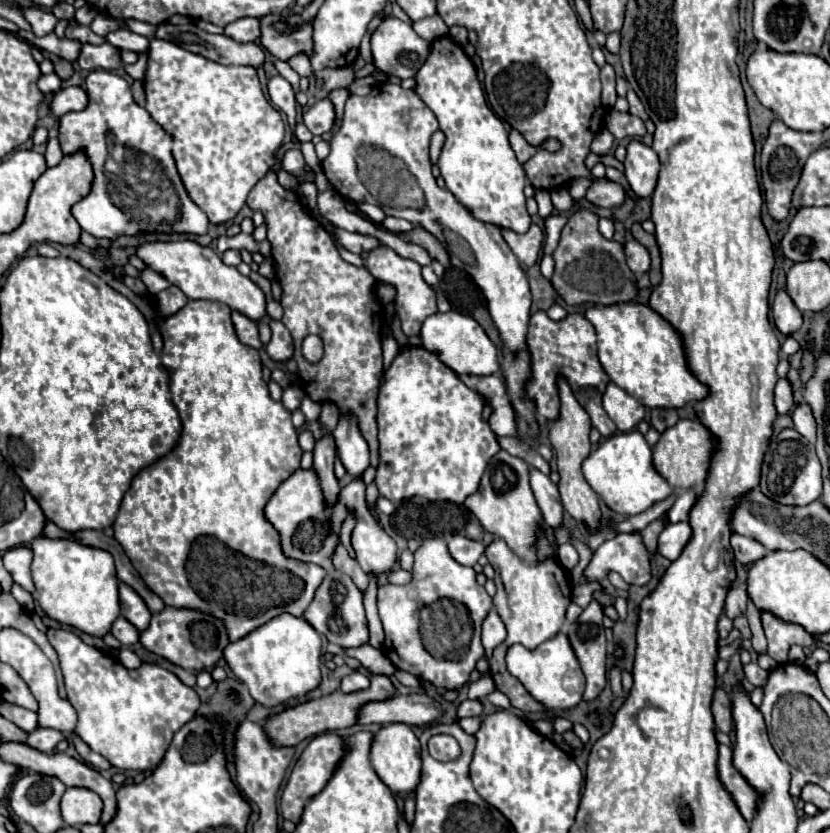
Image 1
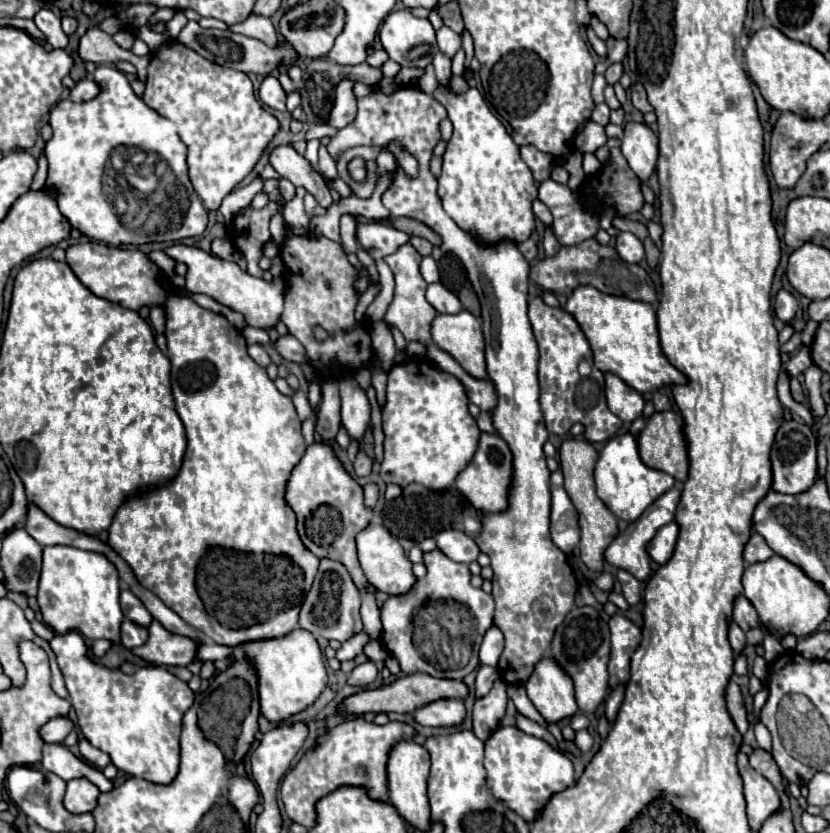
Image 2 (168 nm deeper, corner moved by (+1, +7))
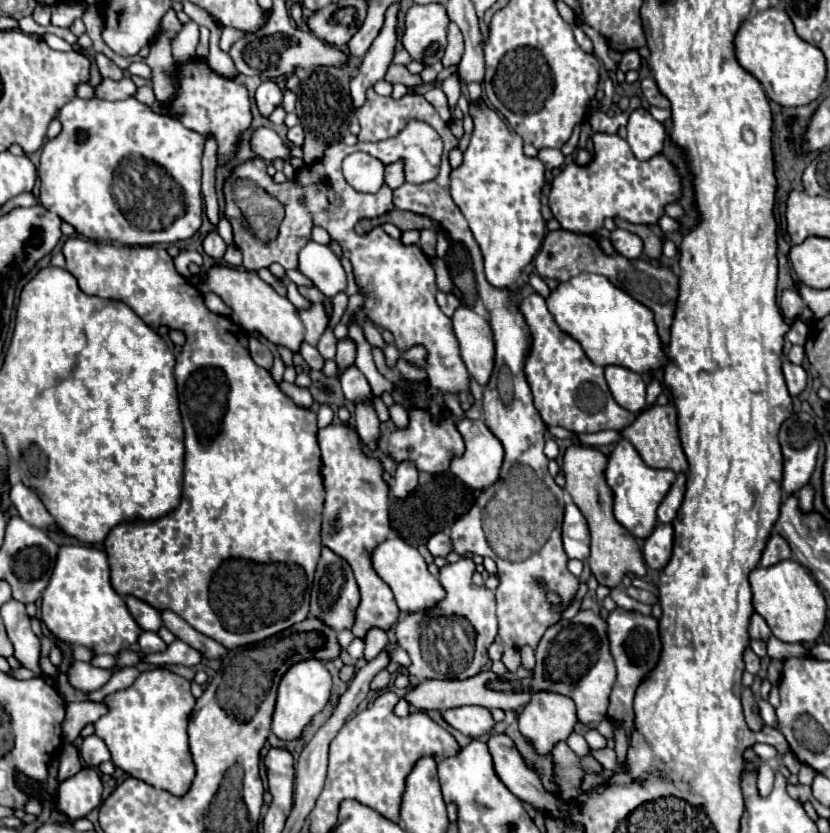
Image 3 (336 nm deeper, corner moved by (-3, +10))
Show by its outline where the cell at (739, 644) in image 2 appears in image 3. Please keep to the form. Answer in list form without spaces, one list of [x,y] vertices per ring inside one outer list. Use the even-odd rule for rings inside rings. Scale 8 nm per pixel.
[[[748,648],[746,652],[744,652],[744,662],[746,662],[746,670],[750,672],[750,674],[758,674],[760,672],[760,658]]]

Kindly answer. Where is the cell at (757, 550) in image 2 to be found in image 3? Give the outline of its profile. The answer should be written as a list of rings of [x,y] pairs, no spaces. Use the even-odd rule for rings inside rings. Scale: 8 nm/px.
[[[772,532],[764,552],[762,552],[762,560],[760,560],[760,566],[768,568],[772,564],[778,564],[782,560],[790,560],[792,558],[792,550],[790,550],[790,544],[778,534],[778,532]]]

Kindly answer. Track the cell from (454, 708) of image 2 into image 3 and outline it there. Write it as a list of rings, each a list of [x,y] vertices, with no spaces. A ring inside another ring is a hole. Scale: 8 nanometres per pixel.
[[[460,706],[442,712],[442,716],[452,728],[470,738],[480,738],[484,734],[490,734],[496,724],[490,710],[482,706]]]

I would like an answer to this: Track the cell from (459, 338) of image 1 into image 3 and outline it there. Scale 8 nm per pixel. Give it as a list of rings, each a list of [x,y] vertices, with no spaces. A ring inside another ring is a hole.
[[[460,306],[456,308],[454,316],[452,316],[452,322],[454,322],[454,332],[456,332],[456,338],[460,342],[460,350],[462,350],[462,360],[470,372],[472,378],[478,380],[480,386],[486,386],[488,380],[490,380],[490,374],[494,370],[494,334],[492,334],[492,328],[490,328],[490,322],[486,318],[482,318],[480,314],[476,314],[472,308],[468,306]]]

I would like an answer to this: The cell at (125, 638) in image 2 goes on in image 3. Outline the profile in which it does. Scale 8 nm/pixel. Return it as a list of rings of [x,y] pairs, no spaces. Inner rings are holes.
[[[142,632],[138,644],[140,644],[140,648],[142,648],[144,654],[150,654],[150,652],[164,652],[164,650],[168,648],[156,632]]]

